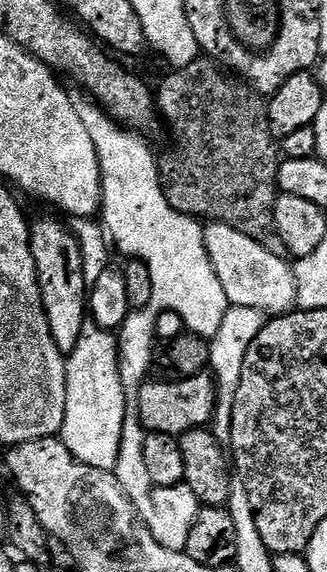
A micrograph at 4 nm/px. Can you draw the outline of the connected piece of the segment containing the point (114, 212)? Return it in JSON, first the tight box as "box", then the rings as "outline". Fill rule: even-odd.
{"box":[71,91,229,399],"outline":[[[76,91],[71,94],[72,102],[74,103],[74,111],[78,111],[78,119],[82,119],[82,123],[86,123],[86,132],[90,134],[90,139],[94,139],[94,147],[98,151],[98,163],[100,164],[100,179],[104,182],[104,200],[102,202],[102,224],[106,230],[107,236],[110,238],[111,244],[116,245],[125,253],[125,258],[144,261],[150,267],[150,279],[154,282],[154,295],[150,299],[150,303],[144,309],[137,309],[129,312],[128,317],[124,320],[124,324],[118,330],[118,371],[122,375],[122,387],[124,394],[129,399],[135,399],[140,394],[140,388],[144,386],[145,381],[149,380],[150,373],[148,368],[152,365],[152,340],[156,337],[156,320],[159,319],[160,313],[177,313],[182,320],[185,321],[187,332],[196,333],[199,337],[211,339],[216,336],[219,327],[222,326],[222,319],[225,318],[229,308],[228,300],[226,299],[226,291],[222,291],[222,283],[218,283],[218,275],[214,271],[214,267],[210,263],[210,255],[204,246],[204,225],[195,217],[187,217],[178,211],[174,211],[174,207],[170,207],[170,203],[166,199],[166,195],[160,186],[160,163],[157,154],[152,154],[152,149],[143,141],[139,132],[133,131],[120,124],[119,121],[108,116],[87,93]]]}

